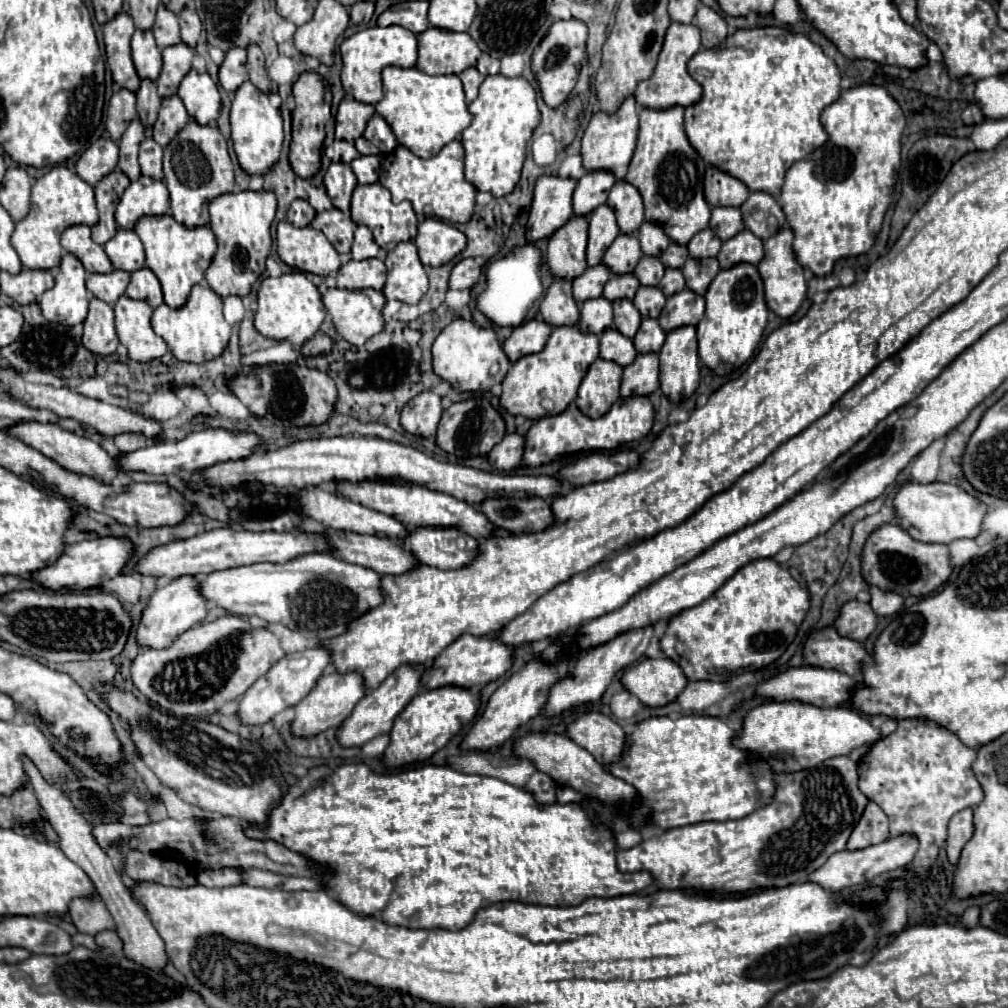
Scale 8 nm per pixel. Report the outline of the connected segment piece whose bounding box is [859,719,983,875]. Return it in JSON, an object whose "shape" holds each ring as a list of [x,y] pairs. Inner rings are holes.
{"shape":[[[903,719],[897,731],[875,741],[863,759],[859,759],[859,789],[885,811],[891,821],[891,837],[913,833],[921,841],[911,863],[921,875],[937,859],[939,847],[947,837],[949,819],[961,809],[977,807],[983,801],[983,789],[971,771],[975,755],[955,733],[939,725],[921,725],[915,719]]]}

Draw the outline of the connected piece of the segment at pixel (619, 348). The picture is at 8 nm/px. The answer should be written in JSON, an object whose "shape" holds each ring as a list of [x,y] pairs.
{"shape":[[[607,329],[605,333],[601,333],[599,337],[601,341],[601,359],[607,359],[607,361],[613,361],[613,363],[619,363],[619,367],[627,367],[635,361],[635,347],[633,347],[633,341],[623,337],[617,329]]]}

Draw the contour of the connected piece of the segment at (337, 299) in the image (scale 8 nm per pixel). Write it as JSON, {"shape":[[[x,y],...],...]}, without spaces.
{"shape":[[[327,289],[323,295],[323,303],[333,319],[335,331],[347,339],[351,345],[365,345],[367,339],[373,335],[381,333],[385,327],[383,321],[383,305],[385,305],[385,295],[375,289],[361,289],[361,291],[349,291],[349,289]]]}

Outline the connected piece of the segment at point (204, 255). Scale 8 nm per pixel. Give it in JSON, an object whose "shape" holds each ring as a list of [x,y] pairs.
{"shape":[[[163,215],[163,217],[143,217],[135,225],[135,233],[139,235],[145,247],[147,267],[155,271],[161,283],[165,303],[175,309],[183,307],[183,303],[187,301],[187,295],[191,293],[191,287],[197,283],[203,283],[205,271],[211,265],[211,259],[217,251],[217,241],[215,241],[213,231],[209,227],[189,229],[177,223],[173,217]]]}

